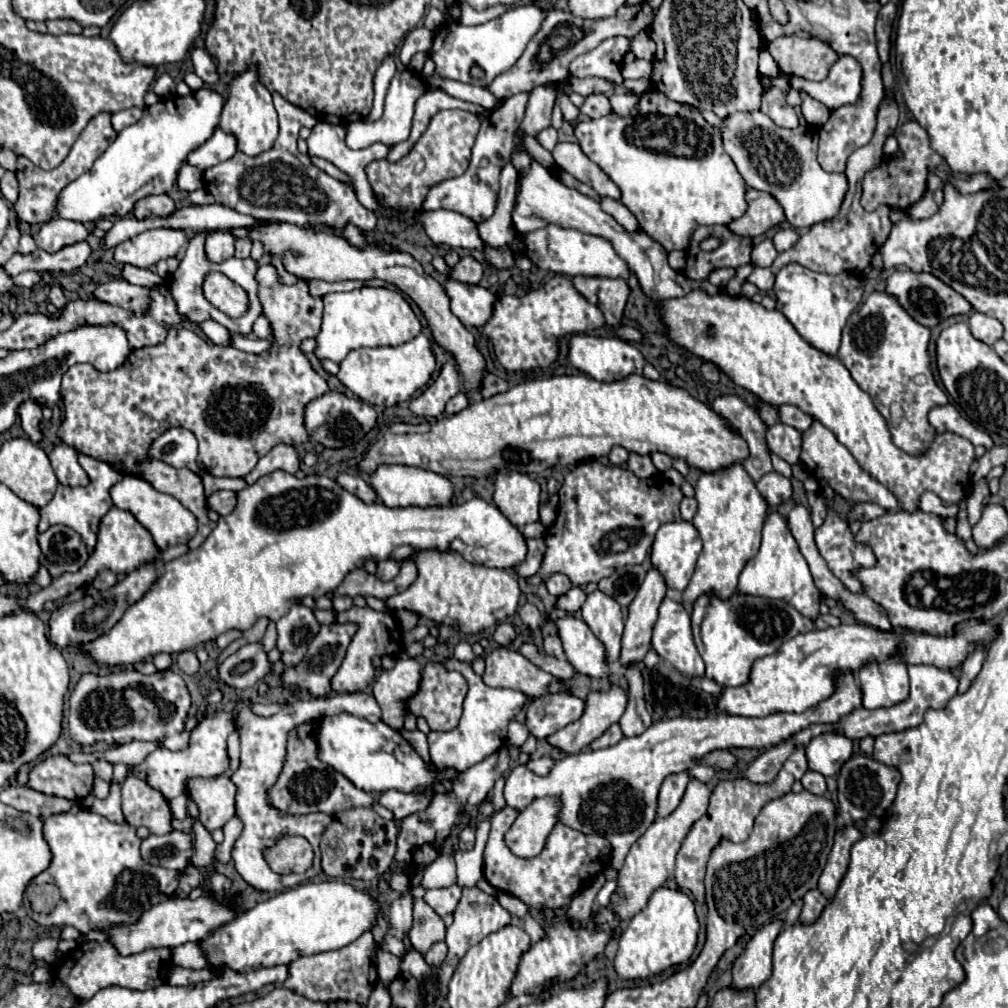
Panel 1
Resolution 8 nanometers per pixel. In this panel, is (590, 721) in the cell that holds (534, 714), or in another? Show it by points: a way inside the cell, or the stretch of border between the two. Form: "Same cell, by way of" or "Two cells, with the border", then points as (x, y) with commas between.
Two cells, with the border (546, 739), (548, 735), (552, 735), (552, 733), (563, 729), (566, 725), (582, 717), (586, 708), (585, 699)

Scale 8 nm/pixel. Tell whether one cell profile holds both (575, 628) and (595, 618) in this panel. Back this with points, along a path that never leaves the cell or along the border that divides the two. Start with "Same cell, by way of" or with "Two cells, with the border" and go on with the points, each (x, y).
Two cells, with the border (579, 616), (586, 622), (592, 633), (602, 642), (606, 654), (606, 663), (608, 664)

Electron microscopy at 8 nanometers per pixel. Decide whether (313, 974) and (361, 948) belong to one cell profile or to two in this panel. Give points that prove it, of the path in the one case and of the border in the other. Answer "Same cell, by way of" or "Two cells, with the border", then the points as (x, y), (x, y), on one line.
Same cell, by way of (337, 959)

